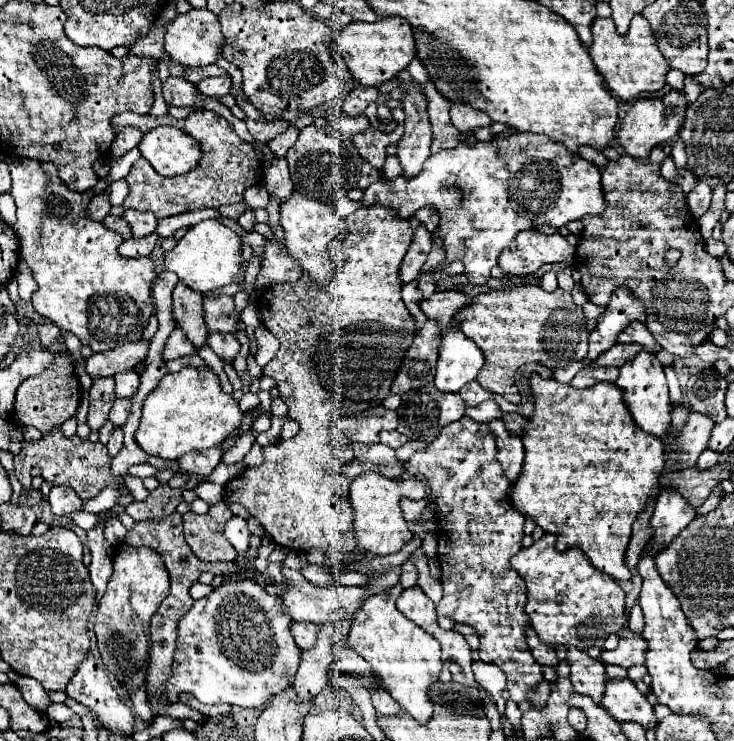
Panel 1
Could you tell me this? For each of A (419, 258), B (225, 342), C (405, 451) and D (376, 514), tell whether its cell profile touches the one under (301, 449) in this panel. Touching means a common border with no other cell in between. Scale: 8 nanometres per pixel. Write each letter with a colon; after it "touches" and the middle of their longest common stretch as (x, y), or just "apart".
A: touches (404, 257)
B: apart
C: touches (396, 456)
D: touches (349, 497)

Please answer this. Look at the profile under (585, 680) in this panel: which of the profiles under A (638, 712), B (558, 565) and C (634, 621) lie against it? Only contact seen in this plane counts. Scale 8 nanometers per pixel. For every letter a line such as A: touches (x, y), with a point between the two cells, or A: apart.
A: touches (604, 690)
B: touches (576, 648)
C: apart

